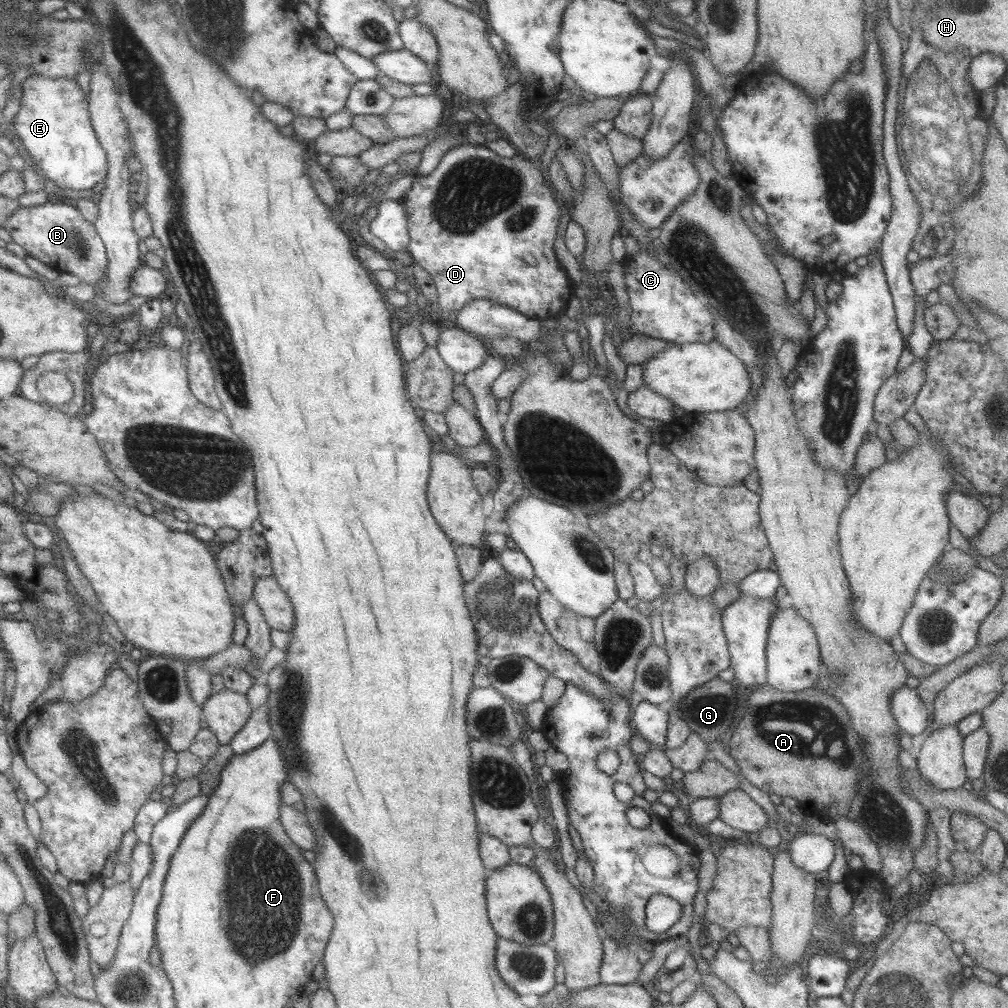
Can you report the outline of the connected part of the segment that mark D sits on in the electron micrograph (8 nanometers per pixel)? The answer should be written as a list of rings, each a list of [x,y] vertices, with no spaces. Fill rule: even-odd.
[[[466,142],[464,145],[461,144],[448,150],[431,174],[417,174],[411,190],[409,190],[401,202],[407,207],[407,215],[411,216],[411,244],[408,251],[417,264],[429,273],[438,292],[437,306],[431,311],[435,317],[454,319],[467,303],[482,298],[496,300],[534,319],[556,320],[561,315],[561,310],[564,311],[562,314],[565,314],[567,303],[575,295],[574,291],[576,288],[574,288],[573,281],[568,276],[566,270],[557,260],[557,252],[555,252],[555,240],[557,240],[557,234],[559,234],[563,210],[561,210],[559,202],[555,200],[551,188],[545,183],[541,169],[529,158],[522,155],[507,158],[497,154],[491,148],[487,148],[484,144],[476,145]],[[525,256],[532,256],[536,260],[535,264],[531,264]]]

